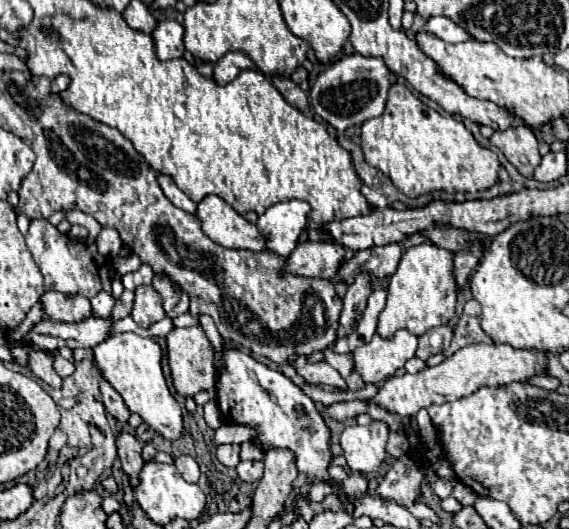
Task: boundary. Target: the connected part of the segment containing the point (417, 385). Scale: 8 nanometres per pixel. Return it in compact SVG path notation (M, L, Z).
M473 344L457 350L451 358L443 360L439 366L425 368L417 374L393 376L383 382L381 390L371 402L377 402L389 412L397 412L401 416L415 416L421 408L429 408L431 404L445 404L459 398L465 398L477 392L483 386L507 386L511 382L525 382L531 376L545 374L541 370L539 360L543 358L537 350L517 350L509 344Z

